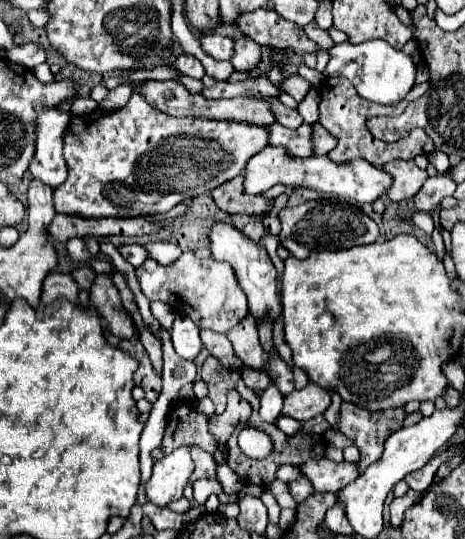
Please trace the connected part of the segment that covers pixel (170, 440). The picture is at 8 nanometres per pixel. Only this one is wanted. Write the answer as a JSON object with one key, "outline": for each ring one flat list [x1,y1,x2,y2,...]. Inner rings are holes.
{"outline":[[192,407,172,409,166,423,162,439,164,453,168,455,180,445,198,445,208,453,216,451,216,441,208,431,208,417,192,411]]}

